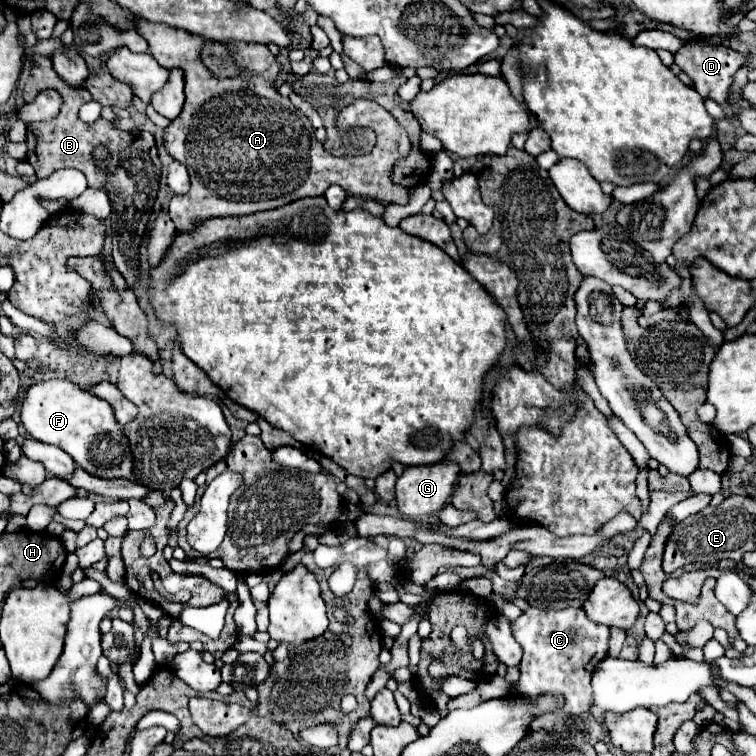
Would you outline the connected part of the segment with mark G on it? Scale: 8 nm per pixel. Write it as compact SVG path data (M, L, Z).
M435 462L425 466L407 466L397 480L397 506L403 516L411 520L427 520L431 514L437 514L451 498L453 488L459 478L459 464L457 462Z

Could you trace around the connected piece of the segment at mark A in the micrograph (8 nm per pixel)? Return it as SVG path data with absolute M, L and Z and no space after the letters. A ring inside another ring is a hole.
M143 18L133 22L133 28L149 42L151 56L165 68L183 68L185 70L185 106L181 114L171 120L165 128L165 148L171 158L185 164L191 176L191 188L183 196L173 196L169 202L169 214L175 222L177 230L189 230L197 220L213 218L213 216L245 216L261 210L279 208L291 204L293 200L305 196L323 196L325 190L333 184L345 188L345 192L361 198L371 198L379 202L395 202L405 204L409 198L409 190L397 186L391 180L391 170L397 158L405 158L411 152L411 140L407 132L397 124L397 120L381 108L377 102L369 100L355 100L341 112L341 126L367 126L373 128L377 134L377 148L371 150L367 156L353 156L341 158L329 154L323 144L315 138L313 126L309 118L291 104L289 98L281 96L275 88L283 66L277 62L277 56L267 50L267 46L257 42L227 42L227 48L235 60L235 64L243 70L233 78L217 78L209 68L205 68L201 60L201 48L207 38L189 34L185 30L169 28L165 24L155 24Z

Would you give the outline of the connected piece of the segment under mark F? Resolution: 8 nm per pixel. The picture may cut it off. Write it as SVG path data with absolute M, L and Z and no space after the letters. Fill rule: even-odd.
M45 380L33 384L21 404L21 422L27 434L39 442L59 446L77 466L101 478L131 478L133 456L129 442L105 400L69 380Z

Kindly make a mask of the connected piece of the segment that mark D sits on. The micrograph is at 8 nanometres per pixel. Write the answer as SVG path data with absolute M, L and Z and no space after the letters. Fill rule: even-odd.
M681 46L675 54L675 64L693 80L693 88L703 98L711 98L717 104L729 104L729 88L733 82L733 74L745 64L745 56L727 48L727 46Z

